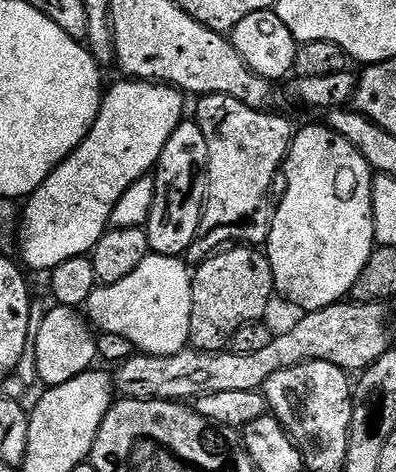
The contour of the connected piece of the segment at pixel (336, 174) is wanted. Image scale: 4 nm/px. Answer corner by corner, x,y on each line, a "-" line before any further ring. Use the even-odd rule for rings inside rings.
320,125
320,127
303,127
300,131
298,128
294,132
291,140
291,150
287,152
285,160
285,175
286,171
287,188
283,191
283,200
280,203
278,200
271,216
271,232
265,244
265,254
271,266
278,298
288,299
293,306
300,307
300,312
303,313
320,311
329,305
346,300
350,296
357,277
361,277
361,269
365,269
372,251
377,246
373,233
373,197
371,196
373,168
370,163
365,161
365,157
361,157
361,153
357,153
357,149
353,145
349,145
349,141
345,141
345,137
341,137
326,125

